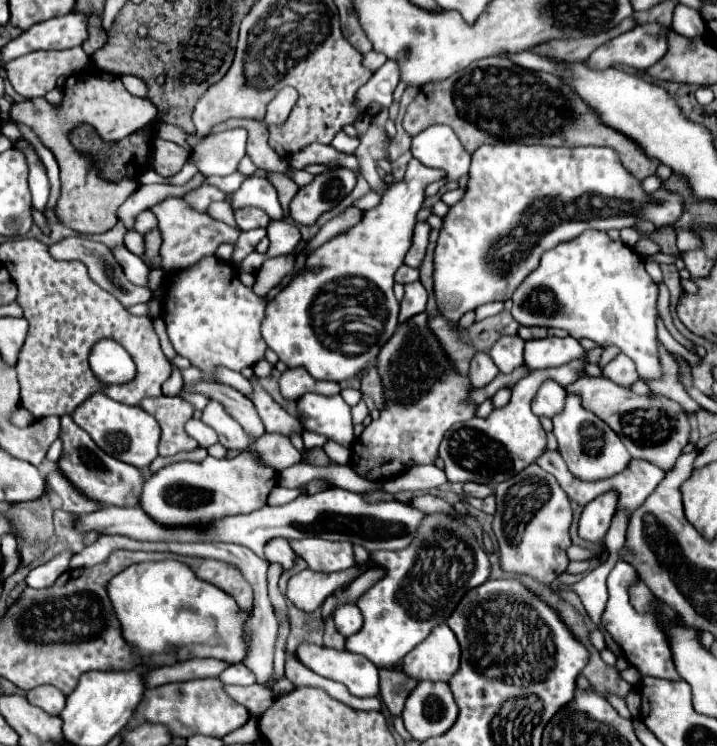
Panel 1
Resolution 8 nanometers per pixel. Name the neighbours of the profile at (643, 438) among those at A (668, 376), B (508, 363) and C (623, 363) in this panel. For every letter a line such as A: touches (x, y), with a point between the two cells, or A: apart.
A: touches (671, 400)
B: apart
C: touches (615, 383)

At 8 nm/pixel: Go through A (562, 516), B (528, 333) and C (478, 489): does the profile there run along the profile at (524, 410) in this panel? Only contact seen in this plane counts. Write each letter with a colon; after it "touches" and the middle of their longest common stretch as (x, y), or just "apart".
A: touches (514, 474)
B: apart
C: touches (479, 482)

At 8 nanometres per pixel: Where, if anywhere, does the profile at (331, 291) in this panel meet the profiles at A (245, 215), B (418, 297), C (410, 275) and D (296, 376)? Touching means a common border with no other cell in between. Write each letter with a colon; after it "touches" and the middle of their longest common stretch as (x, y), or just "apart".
A: apart
B: touches (398, 313)
C: touches (396, 272)
D: touches (313, 376)

